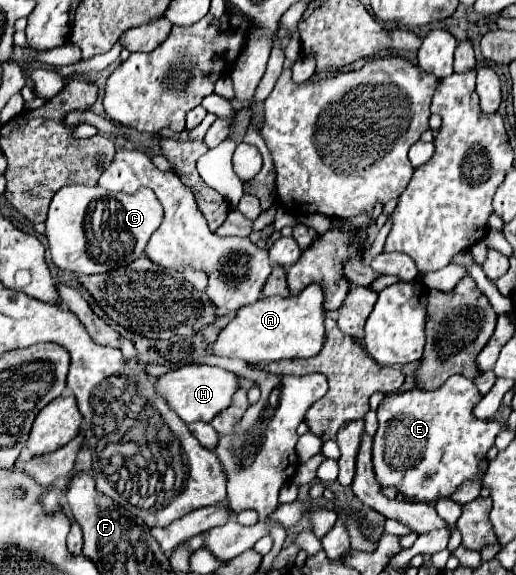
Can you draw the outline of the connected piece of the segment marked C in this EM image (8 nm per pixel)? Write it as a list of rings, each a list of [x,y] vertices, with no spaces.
[[[78,184],[60,188],[50,202],[46,218],[46,240],[52,262],[76,274],[100,274],[126,266],[144,254],[150,236],[162,222],[162,214],[162,206],[150,188],[142,188],[134,194]]]

